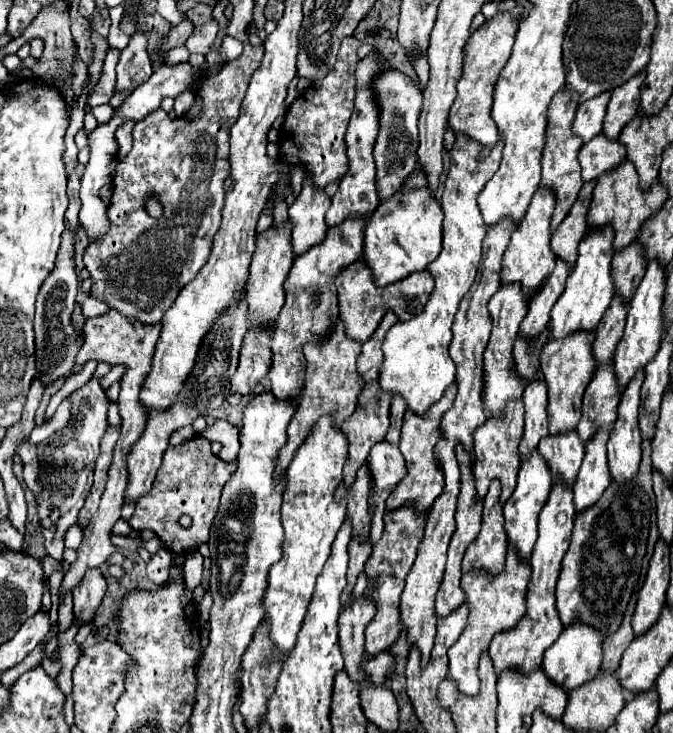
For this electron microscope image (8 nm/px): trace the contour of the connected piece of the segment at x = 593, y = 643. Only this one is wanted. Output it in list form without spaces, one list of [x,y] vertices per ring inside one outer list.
[[[576,623],[572,627],[566,627],[558,637],[558,641],[552,647],[548,647],[548,651],[544,653],[542,669],[552,683],[556,683],[560,689],[570,693],[582,687],[584,683],[592,681],[594,677],[598,677],[600,663],[602,663],[602,635],[588,625],[584,627],[582,623]]]

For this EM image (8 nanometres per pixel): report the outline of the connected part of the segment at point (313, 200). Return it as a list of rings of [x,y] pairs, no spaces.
[[[308,181],[302,185],[302,193],[296,197],[288,209],[288,221],[292,231],[294,257],[306,253],[310,247],[318,245],[326,237],[324,215],[330,207],[330,199],[324,191],[312,187]]]

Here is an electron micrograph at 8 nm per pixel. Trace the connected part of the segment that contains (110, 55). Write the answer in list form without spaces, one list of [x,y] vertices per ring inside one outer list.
[[[110,47],[104,59],[104,67],[102,67],[102,75],[100,81],[94,85],[92,93],[88,95],[88,105],[96,107],[102,103],[108,103],[114,95],[114,83],[116,83],[116,63],[120,59],[120,51]]]

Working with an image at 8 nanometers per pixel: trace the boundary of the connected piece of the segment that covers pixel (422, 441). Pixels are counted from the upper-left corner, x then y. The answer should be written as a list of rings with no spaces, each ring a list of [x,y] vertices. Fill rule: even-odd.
[[[456,385],[448,387],[448,391],[442,395],[440,401],[436,401],[424,415],[414,415],[412,411],[406,411],[404,417],[404,425],[402,425],[402,441],[400,441],[400,451],[406,459],[406,477],[392,489],[390,497],[386,499],[386,513],[388,511],[396,511],[396,507],[402,507],[404,503],[416,503],[416,511],[420,511],[420,515],[430,509],[430,505],[434,503],[434,499],[438,495],[444,493],[444,475],[438,471],[436,461],[434,461],[434,445],[440,439],[440,419],[444,415],[446,409],[450,409],[452,399],[456,395]]]

